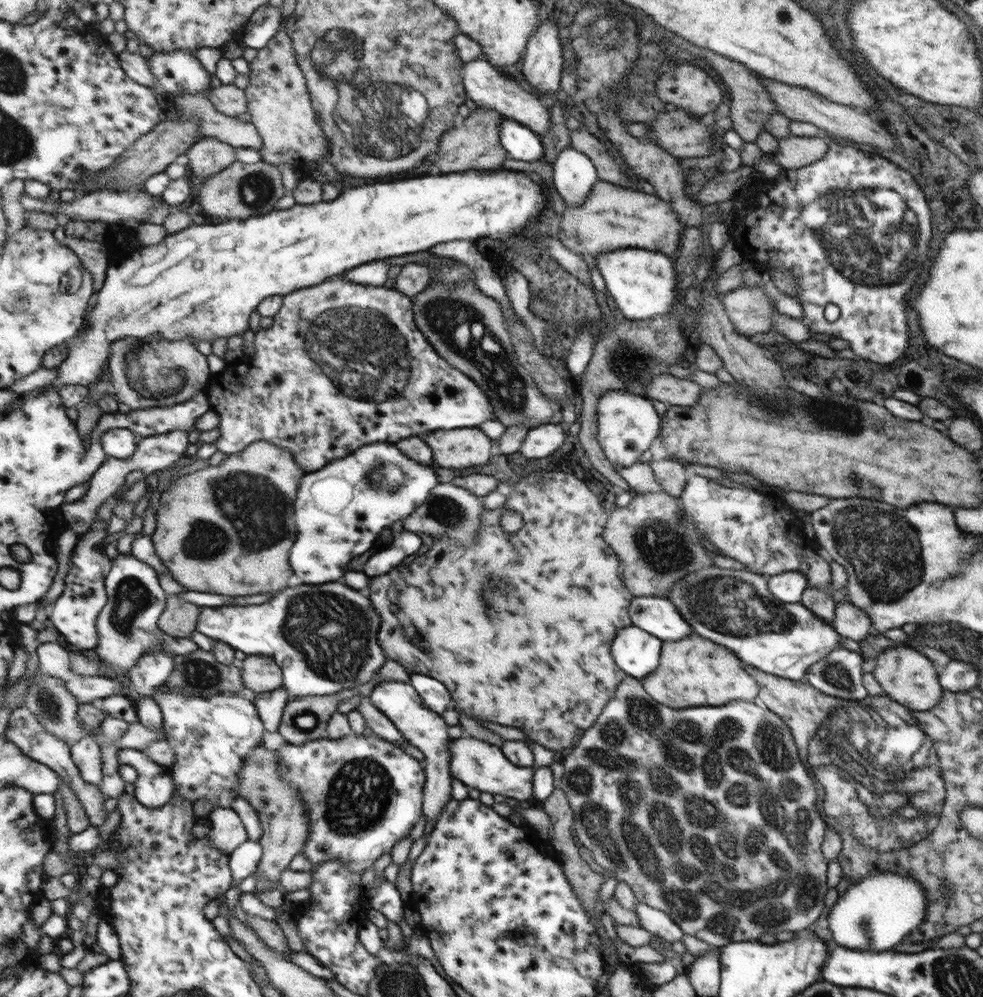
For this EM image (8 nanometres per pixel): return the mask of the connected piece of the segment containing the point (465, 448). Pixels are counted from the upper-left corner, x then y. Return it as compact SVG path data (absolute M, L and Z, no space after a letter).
M477 428L431 432L425 436L433 458L443 468L467 468L491 458L491 440Z

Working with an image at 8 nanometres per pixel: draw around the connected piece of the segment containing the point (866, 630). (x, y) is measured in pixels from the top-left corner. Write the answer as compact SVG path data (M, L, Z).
M841 600L834 606L834 617L830 624L843 638L860 643L872 632L867 613L849 600Z

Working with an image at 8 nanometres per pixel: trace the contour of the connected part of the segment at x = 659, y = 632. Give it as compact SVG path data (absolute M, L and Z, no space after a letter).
M635 597L630 600L629 615L631 625L662 641L673 642L695 633L678 608L665 597Z

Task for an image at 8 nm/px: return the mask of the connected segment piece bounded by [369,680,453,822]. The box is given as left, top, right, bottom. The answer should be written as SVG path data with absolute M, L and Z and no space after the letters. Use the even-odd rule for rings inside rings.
M386 680L374 687L370 695L373 705L375 705L385 716L391 719L395 728L400 732L403 740L415 746L422 752L426 761L424 767L423 785L423 814L426 822L432 818L437 818L442 808L451 799L451 788L453 778L450 772L450 752L448 751L447 725L442 716L427 708L421 697L414 691L414 687L408 682L397 682L396 680Z

